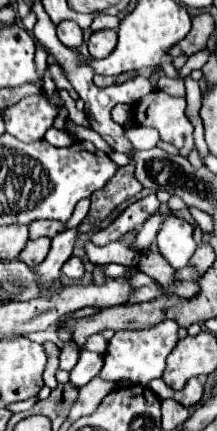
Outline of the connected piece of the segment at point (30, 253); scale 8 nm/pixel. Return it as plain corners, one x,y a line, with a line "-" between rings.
38,238
38,240
28,240
28,244
24,246
24,250
20,252
20,256
18,256
18,260
20,262
28,262
28,266
38,266
44,258
46,258
46,254
48,254
48,250
50,250
50,238

